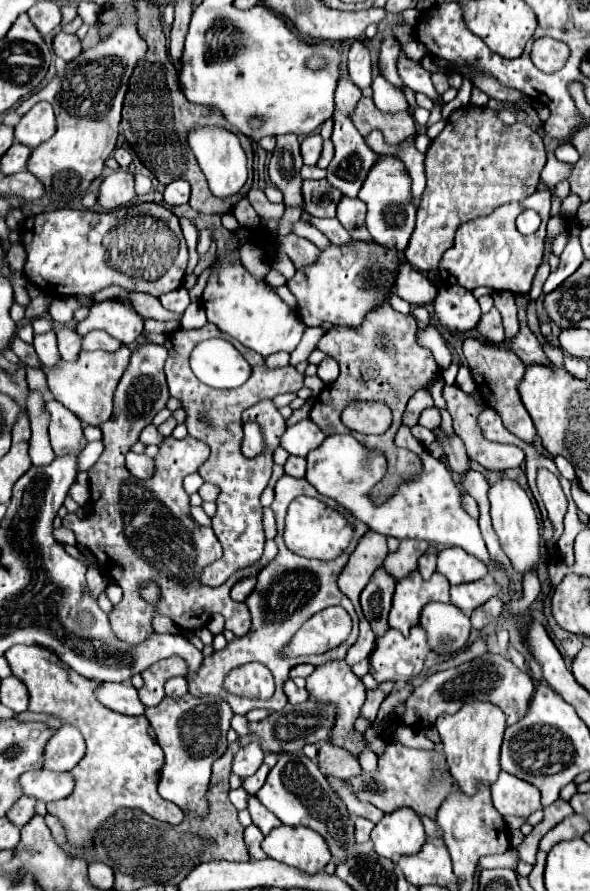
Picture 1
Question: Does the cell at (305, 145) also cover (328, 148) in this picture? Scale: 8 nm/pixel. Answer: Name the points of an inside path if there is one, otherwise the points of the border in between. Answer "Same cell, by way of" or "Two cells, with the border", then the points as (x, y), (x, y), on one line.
Two cells, with the border (317, 165), (322, 153), (323, 139)

